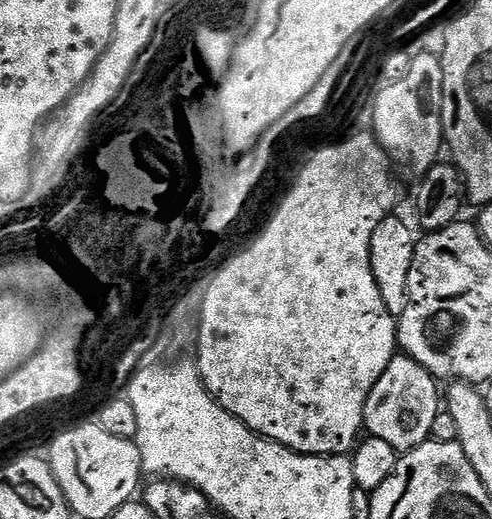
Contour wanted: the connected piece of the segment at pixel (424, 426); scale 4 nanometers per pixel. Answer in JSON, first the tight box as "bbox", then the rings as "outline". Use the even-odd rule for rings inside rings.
{"bbox":[364,355,441,453],"outline":[[[406,355],[394,356],[368,395],[364,407],[366,432],[377,436],[399,453],[411,451],[425,443],[431,436],[435,417],[441,410],[441,389],[438,380]]]}

